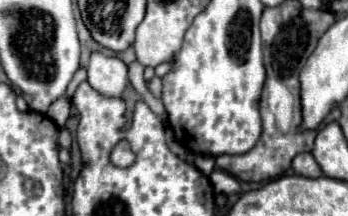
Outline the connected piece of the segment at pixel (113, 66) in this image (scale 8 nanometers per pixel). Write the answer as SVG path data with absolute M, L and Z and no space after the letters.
M95 52L87 66L87 82L101 96L119 98L127 86L127 66L115 56Z

